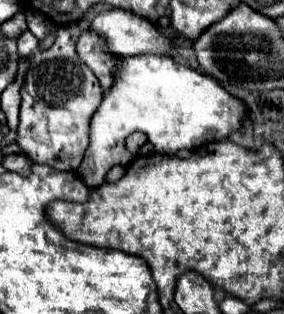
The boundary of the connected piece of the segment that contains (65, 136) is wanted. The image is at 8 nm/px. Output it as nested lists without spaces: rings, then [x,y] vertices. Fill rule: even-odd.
[[[89,19],[59,27],[57,39],[47,51],[39,49],[39,41],[29,31],[25,31],[17,41],[19,55],[31,59],[31,69],[21,89],[17,143],[33,163],[43,163],[57,171],[75,171],[83,161],[89,145],[89,123],[103,99],[103,89],[95,73],[75,51],[79,35],[87,29]]]

